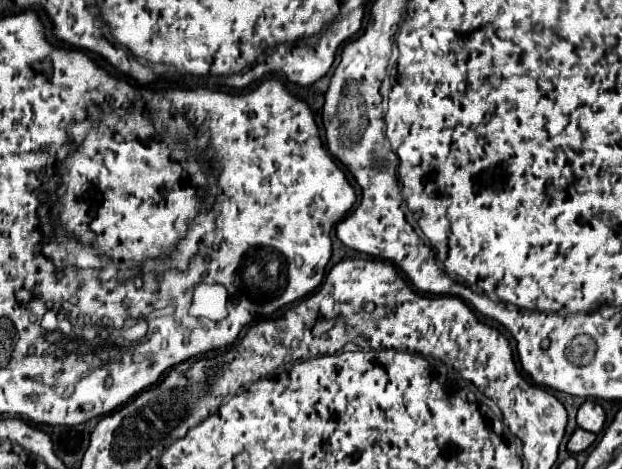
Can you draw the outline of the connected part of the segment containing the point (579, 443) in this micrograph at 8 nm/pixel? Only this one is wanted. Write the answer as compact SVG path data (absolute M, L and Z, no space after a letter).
M577 427L577 429L573 431L569 443L567 443L567 449L569 449L571 453L581 453L581 451L585 451L587 447L591 447L593 441L595 441L595 435L593 435L593 433L583 431L583 429Z

